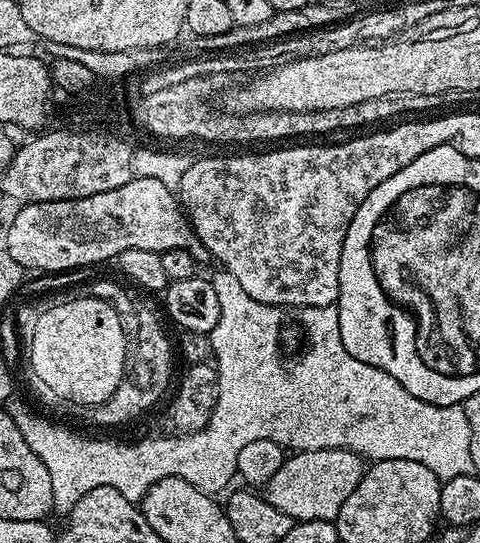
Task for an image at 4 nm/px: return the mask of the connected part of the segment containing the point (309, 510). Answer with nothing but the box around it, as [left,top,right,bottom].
[264,447,364,521]

